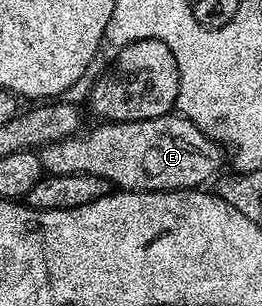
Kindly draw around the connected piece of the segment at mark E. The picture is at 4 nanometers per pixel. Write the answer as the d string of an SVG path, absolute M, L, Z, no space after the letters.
M178 112L157 116L153 120L104 121L95 125L99 126L93 127L92 130L84 129L65 140L50 142L48 146L42 147L38 155L44 171L61 176L101 176L121 190L194 190L207 184L223 166L224 151L220 143L213 141L205 132L201 132L201 128L197 128L197 124L193 124Z

